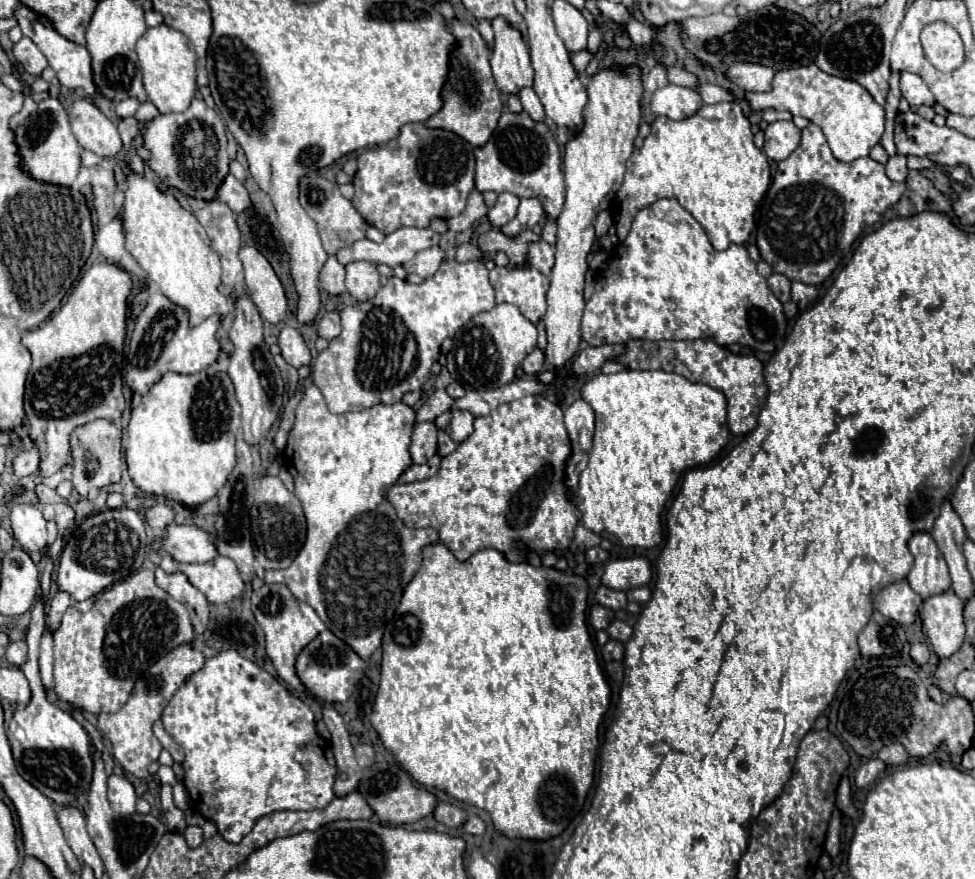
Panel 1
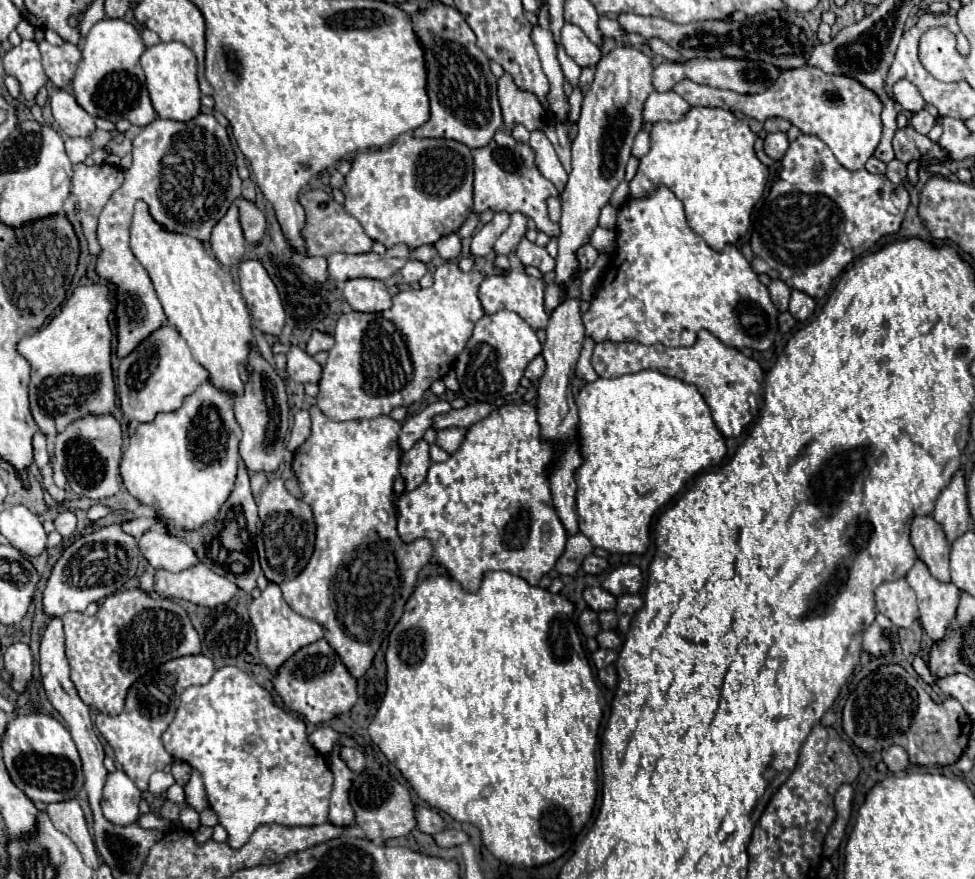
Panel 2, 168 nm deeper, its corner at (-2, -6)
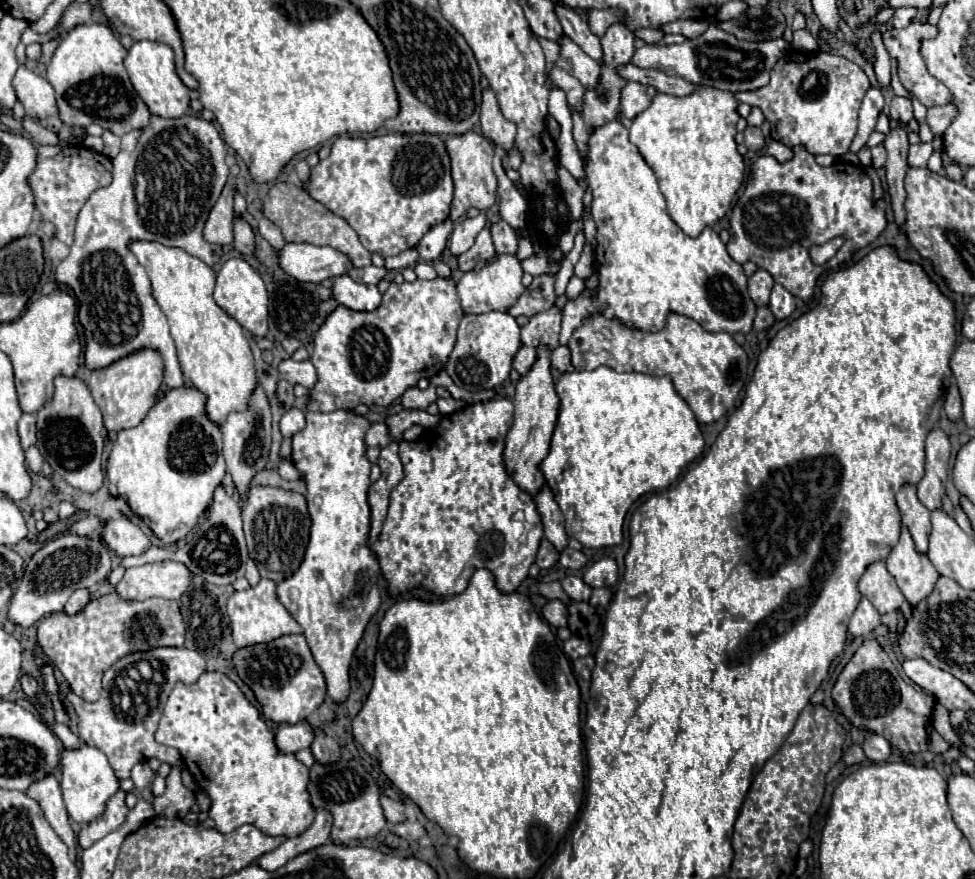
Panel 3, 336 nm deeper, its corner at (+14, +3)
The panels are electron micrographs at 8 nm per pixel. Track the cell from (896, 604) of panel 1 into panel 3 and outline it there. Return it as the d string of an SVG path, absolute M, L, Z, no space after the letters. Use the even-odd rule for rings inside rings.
M884 562L870 564L860 578L858 588L862 596L866 596L880 614L896 612L904 602L904 596L900 594L900 588L896 586L892 574L886 570Z

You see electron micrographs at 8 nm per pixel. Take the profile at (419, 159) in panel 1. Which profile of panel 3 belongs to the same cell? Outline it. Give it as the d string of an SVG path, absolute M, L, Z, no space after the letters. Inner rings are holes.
M384 134L374 138L340 136L332 144L326 160L320 160L304 184L312 198L342 216L360 236L366 250L378 252L382 258L396 256L406 248L414 248L420 238L450 214L454 184L450 176L450 156L446 144L436 134Z

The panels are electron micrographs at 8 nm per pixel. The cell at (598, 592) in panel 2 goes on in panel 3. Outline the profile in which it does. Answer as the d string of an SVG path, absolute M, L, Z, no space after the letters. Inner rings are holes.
M566 576L562 580L562 588L574 602L588 602L592 596L592 588L578 576Z

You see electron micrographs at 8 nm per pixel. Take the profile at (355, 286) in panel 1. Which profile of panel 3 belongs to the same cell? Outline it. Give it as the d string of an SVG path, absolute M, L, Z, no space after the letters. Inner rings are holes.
M348 274L334 278L332 294L338 304L352 310L374 310L380 306L382 294L372 284L362 284L352 280Z

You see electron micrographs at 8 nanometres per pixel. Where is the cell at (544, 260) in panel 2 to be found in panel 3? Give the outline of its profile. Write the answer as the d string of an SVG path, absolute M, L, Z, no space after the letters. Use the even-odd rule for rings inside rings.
M504 220L492 224L492 240L498 254L516 254L518 250L518 236L514 228Z

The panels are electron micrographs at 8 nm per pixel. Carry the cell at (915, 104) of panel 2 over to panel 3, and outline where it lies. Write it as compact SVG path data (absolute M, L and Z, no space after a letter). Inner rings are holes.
M876 32L876 34L870 38L870 44L872 44L874 50L876 50L876 64L874 64L874 72L876 72L878 84L880 84L880 88L888 88L888 86L890 86L892 68L890 68L890 56L888 56L884 44L882 44L880 32Z

